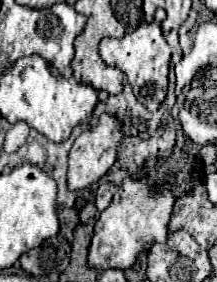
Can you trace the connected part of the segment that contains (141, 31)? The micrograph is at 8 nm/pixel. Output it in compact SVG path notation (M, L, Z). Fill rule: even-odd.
M157 21L143 23L121 39L113 39L113 37L101 39L99 55L107 65L113 65L127 75L127 81L131 83L137 101L141 101L149 111L157 111L159 103L165 99L169 59L171 59L171 47L167 45L161 33L161 23Z

